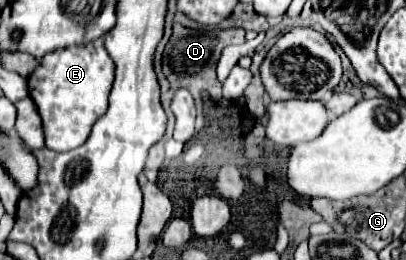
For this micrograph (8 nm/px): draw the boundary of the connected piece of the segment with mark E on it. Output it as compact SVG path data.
M102 38L42 56L36 70L28 76L28 90L42 118L46 148L54 152L68 152L82 146L90 136L94 122L108 108L112 82L114 62L108 56Z

